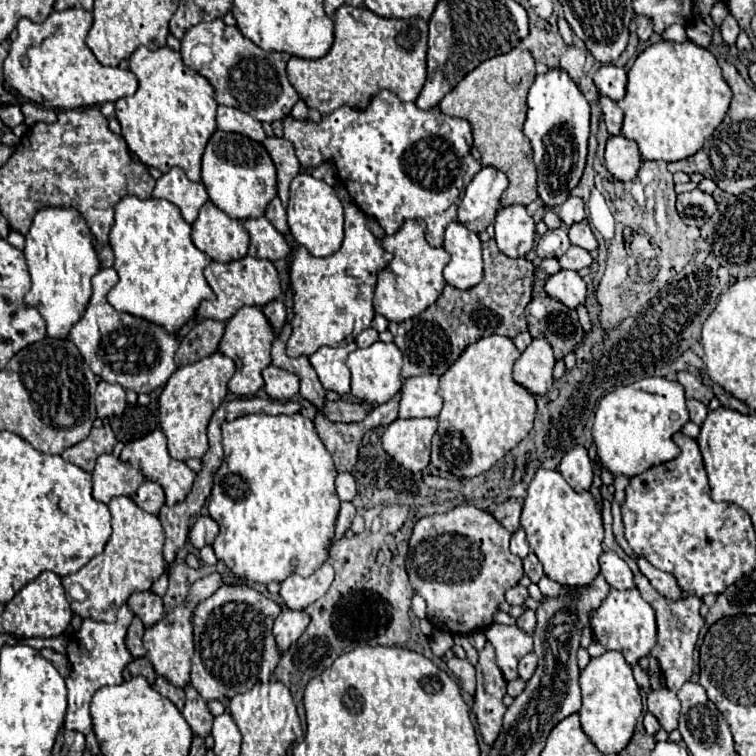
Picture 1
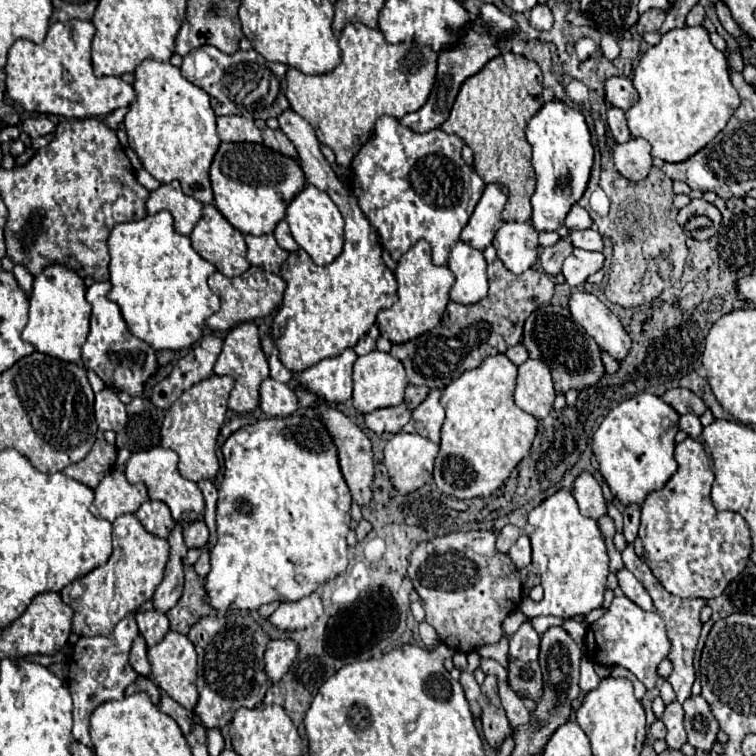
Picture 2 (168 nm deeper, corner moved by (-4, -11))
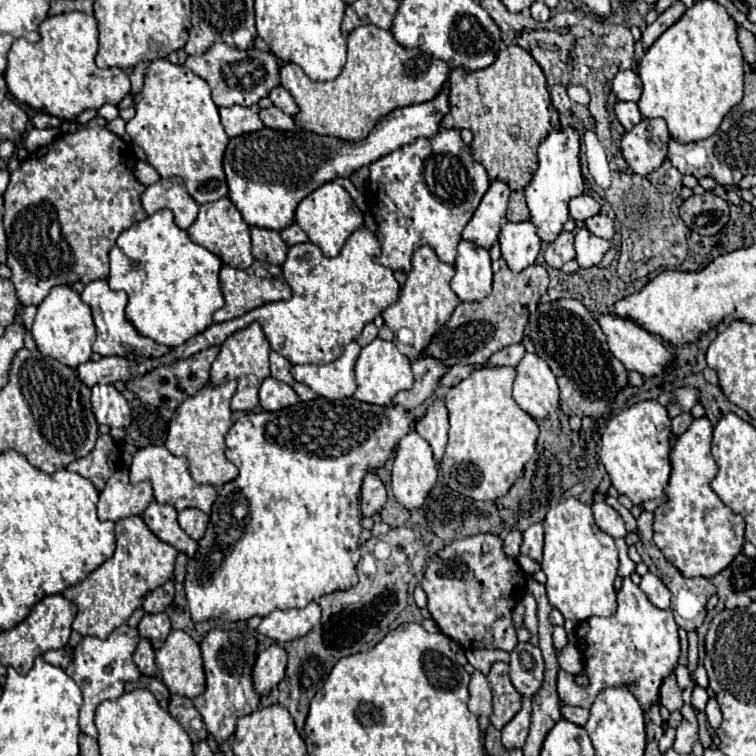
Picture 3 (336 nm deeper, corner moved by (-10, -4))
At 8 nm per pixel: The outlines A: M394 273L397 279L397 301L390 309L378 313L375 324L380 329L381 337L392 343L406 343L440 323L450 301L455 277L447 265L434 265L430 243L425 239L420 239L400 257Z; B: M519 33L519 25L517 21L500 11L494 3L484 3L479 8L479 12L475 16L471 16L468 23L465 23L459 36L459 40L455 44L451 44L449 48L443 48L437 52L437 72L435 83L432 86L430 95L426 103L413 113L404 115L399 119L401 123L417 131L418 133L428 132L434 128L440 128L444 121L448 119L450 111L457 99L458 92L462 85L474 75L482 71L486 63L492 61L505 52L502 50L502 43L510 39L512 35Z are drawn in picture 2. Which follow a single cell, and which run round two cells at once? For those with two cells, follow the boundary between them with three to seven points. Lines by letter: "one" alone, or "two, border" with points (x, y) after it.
A: one
B: one

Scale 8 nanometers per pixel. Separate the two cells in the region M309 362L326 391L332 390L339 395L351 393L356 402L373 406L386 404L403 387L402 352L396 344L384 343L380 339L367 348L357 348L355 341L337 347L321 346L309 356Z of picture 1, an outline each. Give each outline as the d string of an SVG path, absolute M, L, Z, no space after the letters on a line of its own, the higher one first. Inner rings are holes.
M379 339L367 348L357 348L348 356L346 365L351 373L351 396L356 402L367 402L373 406L386 404L403 387L403 357L396 344Z
M355 341L331 347L321 346L309 356L309 362L324 389L337 392L339 395L351 393L351 373L346 365L348 356L357 349Z

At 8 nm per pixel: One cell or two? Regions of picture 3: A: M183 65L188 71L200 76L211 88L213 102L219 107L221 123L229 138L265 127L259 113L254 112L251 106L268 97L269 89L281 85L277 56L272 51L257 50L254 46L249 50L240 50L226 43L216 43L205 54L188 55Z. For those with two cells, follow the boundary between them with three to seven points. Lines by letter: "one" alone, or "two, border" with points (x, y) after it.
A: two, border (219, 107), (232, 104), (250, 107)

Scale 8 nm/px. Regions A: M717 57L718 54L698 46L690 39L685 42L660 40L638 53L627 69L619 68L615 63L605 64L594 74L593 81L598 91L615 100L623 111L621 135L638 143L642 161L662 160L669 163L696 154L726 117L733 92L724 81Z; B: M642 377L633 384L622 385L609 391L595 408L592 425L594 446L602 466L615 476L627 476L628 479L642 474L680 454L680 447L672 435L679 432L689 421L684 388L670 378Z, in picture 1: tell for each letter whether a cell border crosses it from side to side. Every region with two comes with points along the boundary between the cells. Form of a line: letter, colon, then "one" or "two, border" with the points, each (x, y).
A: two, border (626, 69), (625, 94), (617, 102)
B: one

